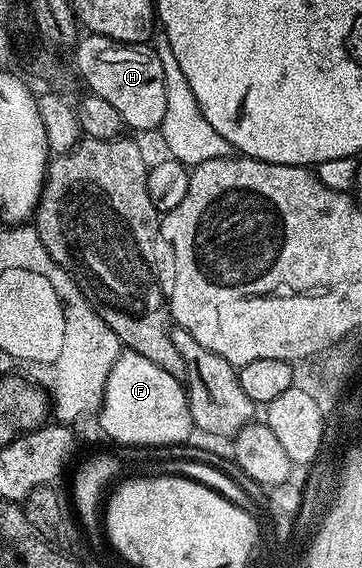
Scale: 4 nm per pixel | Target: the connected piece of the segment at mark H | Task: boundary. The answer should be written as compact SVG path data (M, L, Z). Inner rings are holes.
M85 34L78 39L75 49L77 68L85 79L90 93L99 98L107 98L115 110L119 110L119 118L126 129L134 128L137 132L149 132L160 129L163 116L167 114L167 86L163 78L163 62L159 62L156 51L145 46L119 44L115 40L108 40L105 36Z

